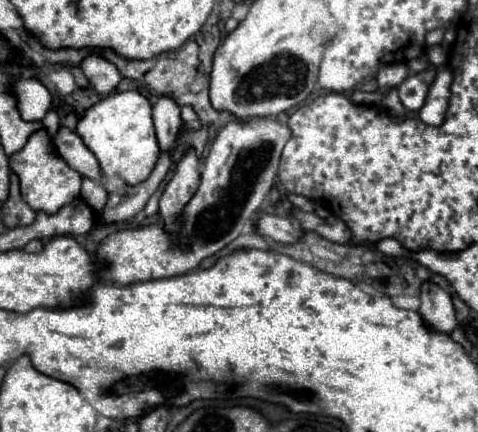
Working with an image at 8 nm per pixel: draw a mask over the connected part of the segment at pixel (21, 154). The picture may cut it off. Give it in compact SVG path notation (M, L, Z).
M36 132L36 136L30 136L28 144L10 156L10 168L20 178L20 192L24 202L36 212L42 210L46 214L56 214L62 206L70 204L80 196L82 176L76 170L72 170L64 160L60 160L46 132Z

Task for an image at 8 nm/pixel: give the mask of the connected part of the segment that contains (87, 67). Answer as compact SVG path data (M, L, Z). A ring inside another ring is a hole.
M88 56L82 64L80 64L84 76L88 78L88 82L92 84L92 88L100 94L100 96L108 96L110 92L114 92L114 88L118 86L118 82L122 80L118 68L114 64L110 64L106 58L102 56Z

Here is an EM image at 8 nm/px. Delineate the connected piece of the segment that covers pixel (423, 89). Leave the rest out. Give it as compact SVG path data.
M426 70L420 74L412 74L408 76L400 86L398 86L398 94L400 94L400 102L404 104L406 110L416 112L422 108L426 94L428 94L428 86L434 80L434 70Z

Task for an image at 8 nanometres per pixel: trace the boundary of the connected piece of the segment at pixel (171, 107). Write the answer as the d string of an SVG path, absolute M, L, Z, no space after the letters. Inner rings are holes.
M162 96L152 108L152 118L154 118L154 128L156 128L156 138L158 138L160 150L162 152L172 150L180 124L182 124L180 106L172 98Z

